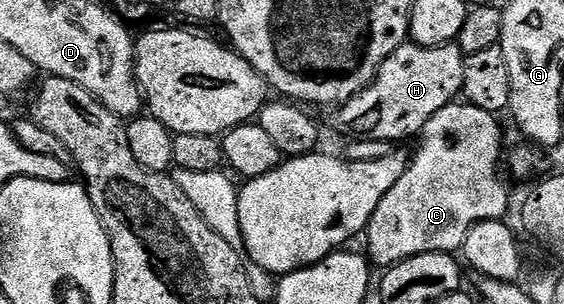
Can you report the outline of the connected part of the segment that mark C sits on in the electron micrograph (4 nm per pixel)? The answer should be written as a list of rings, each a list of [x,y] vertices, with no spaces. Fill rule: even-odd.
[[[452,103],[441,107],[441,111],[437,111],[437,115],[433,115],[433,119],[429,119],[429,123],[422,132],[421,142],[423,146],[415,153],[415,158],[410,158],[407,170],[401,175],[401,179],[397,179],[397,183],[385,195],[385,199],[381,199],[381,203],[377,203],[377,211],[373,211],[371,221],[365,230],[365,238],[367,237],[367,249],[370,260],[376,266],[390,267],[401,263],[405,259],[409,259],[413,255],[425,255],[426,253],[449,253],[454,254],[456,251],[462,250],[463,241],[469,235],[469,231],[479,221],[498,221],[506,218],[507,213],[507,185],[503,182],[503,177],[499,174],[499,152],[503,149],[503,133],[499,130],[500,118],[496,114],[489,111],[481,111],[481,107],[469,105],[466,103]]]

